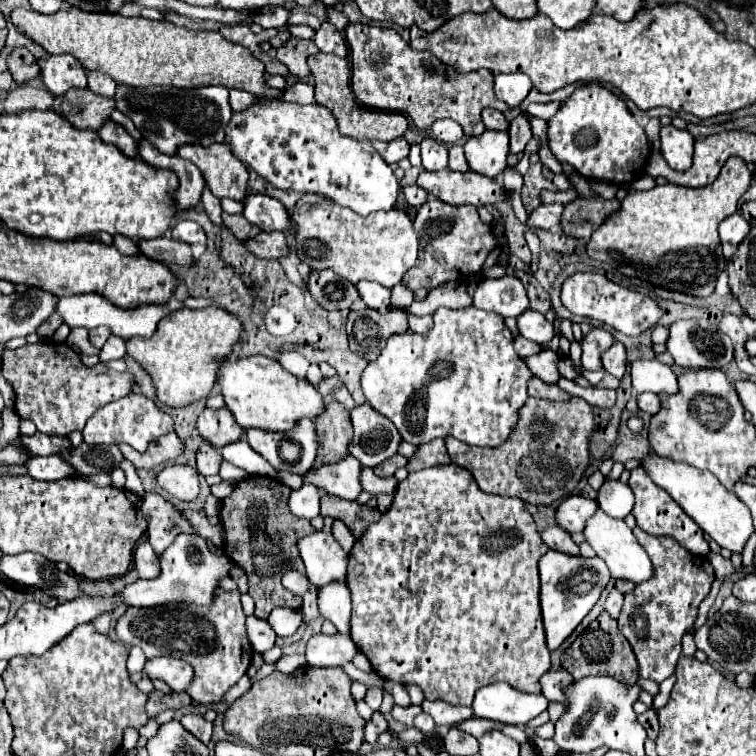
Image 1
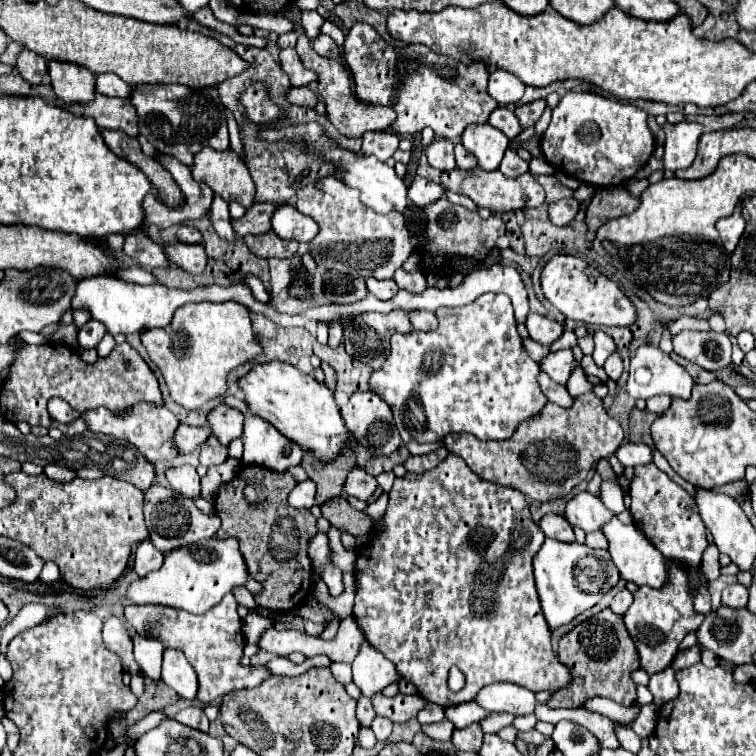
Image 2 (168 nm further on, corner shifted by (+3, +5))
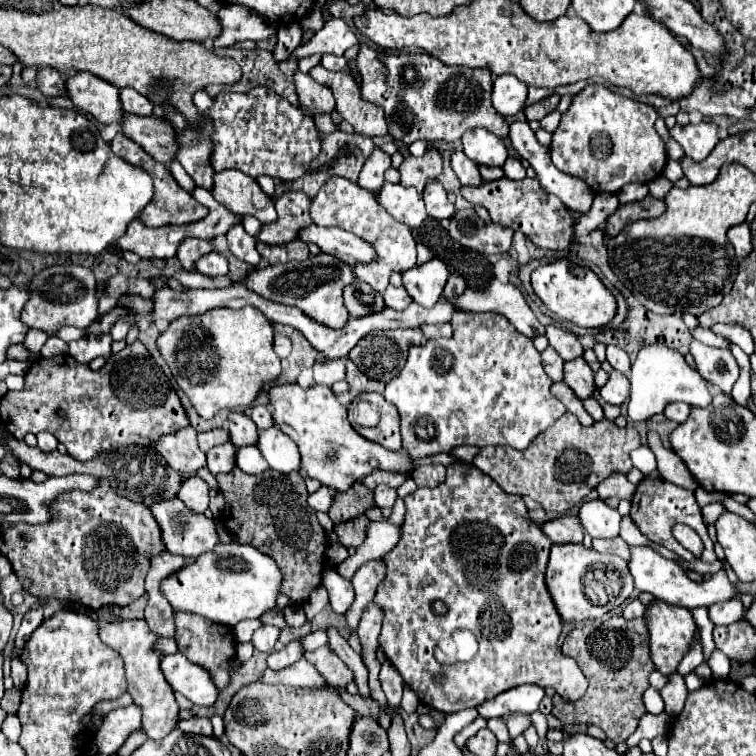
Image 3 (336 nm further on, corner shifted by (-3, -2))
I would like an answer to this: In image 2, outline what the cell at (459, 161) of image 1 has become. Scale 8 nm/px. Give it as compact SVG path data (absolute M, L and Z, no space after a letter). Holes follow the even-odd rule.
M456 143L454 155L456 155L456 165L458 165L460 169L474 169L474 167L478 165L478 163L476 163L476 157L474 157L472 153L468 153L462 143Z

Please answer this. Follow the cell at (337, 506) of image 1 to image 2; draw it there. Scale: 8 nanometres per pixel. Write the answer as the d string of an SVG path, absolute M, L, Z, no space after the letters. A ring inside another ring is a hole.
M334 497L328 503L322 503L320 509L322 517L326 517L334 527L352 533L354 537L366 535L372 527L372 519L364 511L352 509L346 497Z

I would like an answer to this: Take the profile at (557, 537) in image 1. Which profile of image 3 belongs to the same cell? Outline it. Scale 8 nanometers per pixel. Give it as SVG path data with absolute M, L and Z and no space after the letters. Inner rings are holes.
M562 516L562 518L550 520L542 524L542 530L552 542L560 542L560 544L566 544L566 542L580 544L584 536L584 526L578 516Z

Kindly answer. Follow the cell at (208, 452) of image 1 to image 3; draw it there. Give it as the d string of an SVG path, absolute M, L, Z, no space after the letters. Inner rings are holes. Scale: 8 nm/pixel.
M232 442L220 444L208 452L208 470L218 476L226 474L236 466L236 448Z

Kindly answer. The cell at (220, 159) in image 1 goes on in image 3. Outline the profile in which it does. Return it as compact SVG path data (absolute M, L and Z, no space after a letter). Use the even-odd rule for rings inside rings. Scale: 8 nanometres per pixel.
M224 170L214 174L212 194L234 214L254 216L262 224L270 224L276 218L274 200L262 192L256 180L240 170Z

